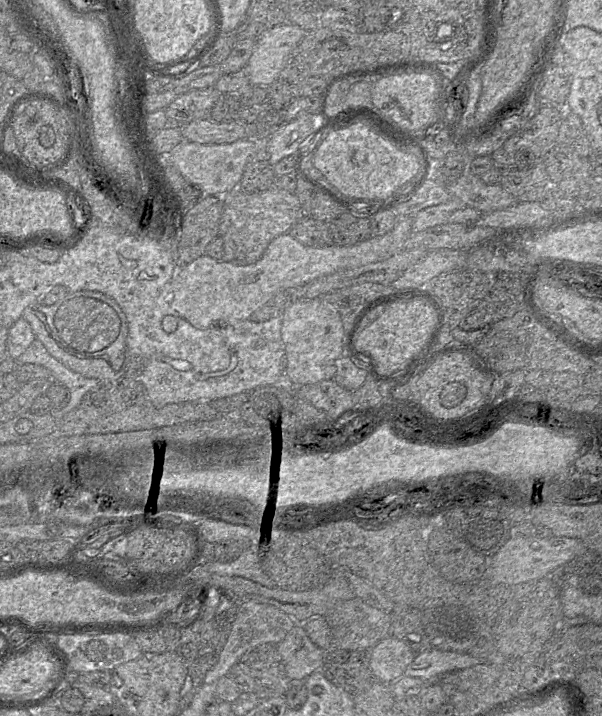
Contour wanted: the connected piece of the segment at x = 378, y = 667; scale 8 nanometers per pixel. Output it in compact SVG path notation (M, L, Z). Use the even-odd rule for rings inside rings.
M388 636L369 650L370 669L376 681L393 683L404 676L416 652L403 641Z

